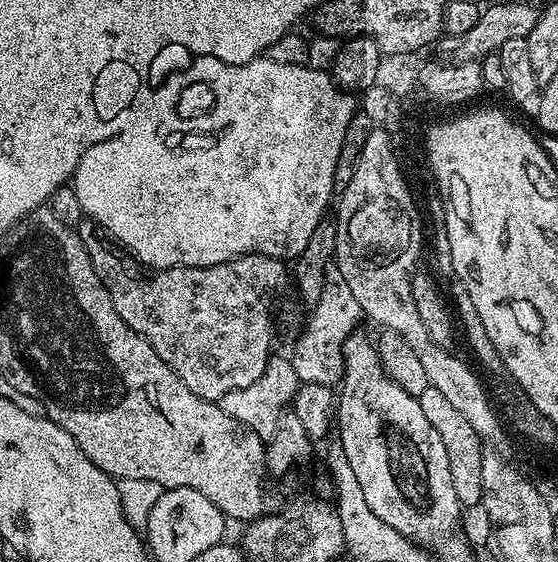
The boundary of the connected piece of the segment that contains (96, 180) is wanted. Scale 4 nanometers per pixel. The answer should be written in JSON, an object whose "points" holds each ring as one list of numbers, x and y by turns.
{"points":[[265,56,253,58,247,66,243,67,223,66,221,62,206,59,198,62,198,65,190,72,190,78,206,78,216,86,218,104,214,104,216,106,215,124,218,126,224,124,226,128,230,126,234,130,234,132,230,130,232,146,208,150,206,156,200,156,200,158,196,158,196,156,188,158,188,156,178,156,178,154,168,154,168,152,162,152,162,156,124,154,124,140,114,140,103,146,93,146,94,150,85,153,85,158,74,170,78,176,78,189,75,190,76,200,80,200,83,215,93,222,95,227,105,231,122,249,130,251,136,261,152,270,171,270,181,266,211,266,221,262,231,262,239,254,263,254,279,260,301,259,304,248,308,248,308,240,311,238,312,232,316,232,316,224,320,224,324,220,325,214,322,213,325,212,326,205,330,202,330,194,335,193,336,160,340,156,340,148,344,144,348,124,356,113,355,95,351,91,342,89,325,70,313,70,308,65,278,64]]}

